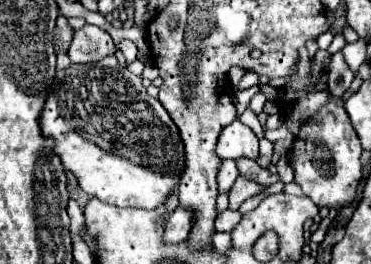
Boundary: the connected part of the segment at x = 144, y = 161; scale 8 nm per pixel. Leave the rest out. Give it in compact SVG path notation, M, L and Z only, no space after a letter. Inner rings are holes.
M115 55L97 63L71 65L69 69L57 71L53 91L49 93L41 115L41 127L45 129L45 135L57 139L55 151L59 153L65 169L75 173L79 187L89 197L97 197L109 205L141 207L147 211L157 209L179 187L185 171L185 145L177 125L159 99L147 95L141 85L141 77L133 75L127 67L121 67Z

